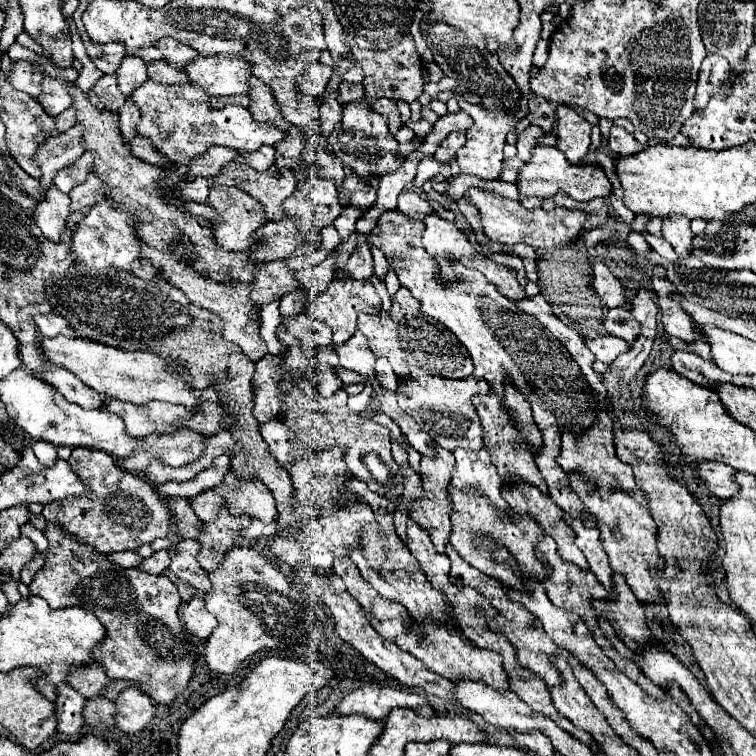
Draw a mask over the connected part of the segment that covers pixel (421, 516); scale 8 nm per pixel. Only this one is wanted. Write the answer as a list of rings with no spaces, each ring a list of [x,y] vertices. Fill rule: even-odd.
[[[435,445],[435,447],[437,447],[435,457],[427,457],[427,455],[421,457],[419,477],[421,477],[421,483],[423,483],[423,495],[421,495],[419,501],[413,501],[413,507],[411,507],[409,515],[415,523],[419,523],[423,529],[427,529],[433,545],[437,545],[437,551],[445,553],[445,545],[447,545],[449,535],[451,535],[451,501],[449,501],[447,487],[451,483],[451,471],[453,471],[453,465],[455,465],[455,457],[453,457],[451,451],[445,451],[439,445]]]

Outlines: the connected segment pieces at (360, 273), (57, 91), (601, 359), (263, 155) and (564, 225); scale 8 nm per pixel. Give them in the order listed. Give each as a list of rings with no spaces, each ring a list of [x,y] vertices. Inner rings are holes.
[[[363,243],[363,245],[357,245],[353,255],[349,257],[347,265],[345,265],[345,271],[349,273],[349,277],[353,279],[369,279],[373,275],[373,257],[371,257],[371,251],[369,251],[369,243]]]
[[[43,77],[43,81],[41,81],[41,97],[37,97],[37,101],[41,103],[41,107],[45,109],[47,115],[55,117],[61,111],[71,107],[71,97],[67,93],[69,85],[73,85],[73,83],[63,81],[63,79]]]
[[[605,335],[605,337],[595,337],[595,339],[585,339],[585,345],[589,347],[589,351],[595,355],[595,361],[593,361],[593,369],[597,373],[603,373],[613,361],[617,355],[625,353],[629,349],[629,343],[627,341],[621,341],[619,337],[611,337],[611,335]]]
[[[263,145],[263,147],[257,149],[257,151],[243,153],[243,157],[245,157],[245,163],[251,165],[253,169],[265,171],[265,169],[271,167],[273,161],[275,161],[275,149]]]
[[[469,187],[463,197],[467,199],[467,203],[471,203],[479,211],[485,237],[489,241],[507,243],[507,245],[527,243],[533,249],[555,249],[563,245],[571,245],[571,241],[583,233],[585,229],[583,225],[587,221],[587,215],[583,211],[569,211],[563,207],[555,207],[553,211],[545,211],[541,207],[529,211],[519,201],[513,201],[499,193],[477,189],[477,187]]]

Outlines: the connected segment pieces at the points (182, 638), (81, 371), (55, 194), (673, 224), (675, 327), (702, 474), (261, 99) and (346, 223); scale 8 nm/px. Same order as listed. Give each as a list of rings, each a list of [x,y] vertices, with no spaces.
[[[47,523],[43,535],[49,541],[49,549],[45,553],[45,565],[35,573],[33,581],[29,583],[29,591],[43,597],[53,609],[79,605],[97,615],[97,619],[105,627],[105,637],[95,647],[95,661],[105,667],[105,673],[111,679],[125,679],[137,683],[141,691],[151,697],[153,703],[169,703],[179,693],[183,693],[189,687],[197,655],[203,655],[203,643],[191,637],[181,627],[177,615],[181,599],[175,583],[165,575],[149,575],[145,571],[139,571],[137,567],[123,569],[107,561],[107,555],[93,553],[93,547],[77,541],[77,537],[65,533],[65,529],[57,523]]]
[[[57,335],[53,339],[43,337],[39,345],[43,351],[43,357],[49,363],[71,371],[75,377],[79,377],[85,385],[89,385],[97,393],[105,393],[113,399],[135,403],[135,405],[143,405],[153,399],[177,403],[185,407],[199,405],[199,399],[195,399],[191,393],[191,385],[181,375],[173,375],[167,369],[169,361],[157,357],[157,353],[153,351],[125,351],[125,349],[99,345],[89,339],[81,339],[81,337],[69,339],[63,335]]]
[[[51,185],[47,191],[47,199],[39,203],[39,207],[35,209],[35,223],[47,239],[57,243],[61,239],[61,231],[67,225],[67,217],[69,217],[69,195],[61,193],[55,185]]]
[[[677,215],[663,219],[663,239],[671,243],[671,247],[679,257],[689,257],[693,237],[695,235],[689,227],[689,219]]]
[[[661,297],[659,299],[659,309],[661,309],[661,323],[663,329],[673,335],[679,337],[685,343],[693,343],[693,339],[699,339],[703,335],[697,333],[693,319],[681,309],[681,305],[675,299],[669,297]]]
[[[703,461],[697,471],[695,477],[707,485],[709,495],[719,497],[719,499],[727,499],[737,495],[737,483],[735,483],[735,473],[733,467],[719,463],[719,461]]]
[[[254,76],[251,77],[249,84],[251,86],[251,91],[249,91],[249,97],[251,97],[249,111],[251,111],[251,115],[257,121],[273,123],[273,125],[279,125],[279,129],[287,131],[289,123],[279,115],[279,106],[275,101],[272,89]]]
[[[349,205],[349,207],[345,207],[345,209],[341,211],[341,215],[333,221],[333,227],[337,229],[341,241],[347,241],[347,237],[355,233],[355,221],[357,221],[361,215],[363,215],[361,207]]]

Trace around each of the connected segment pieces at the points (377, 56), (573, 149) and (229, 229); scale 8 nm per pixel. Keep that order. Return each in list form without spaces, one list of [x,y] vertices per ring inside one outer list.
[[[345,33],[345,43],[351,49],[353,57],[359,61],[359,65],[363,67],[363,87],[365,87],[365,99],[369,103],[387,97],[391,101],[405,101],[405,103],[413,103],[418,100],[424,92],[424,81],[422,78],[423,61],[417,55],[415,49],[415,41],[411,35],[405,35],[401,39],[399,45],[389,47],[385,51],[373,51],[373,49],[361,49],[355,41],[353,35]]]
[[[557,105],[557,149],[561,149],[569,163],[579,163],[591,143],[591,125],[569,105]]]
[[[215,187],[209,191],[209,203],[217,215],[219,215],[219,221],[217,223],[211,223],[211,229],[213,229],[213,237],[217,239],[217,243],[227,249],[227,251],[247,251],[255,245],[255,231],[267,223],[265,215],[263,215],[263,209],[261,205],[249,197],[245,191],[241,189],[235,189],[235,187]]]

